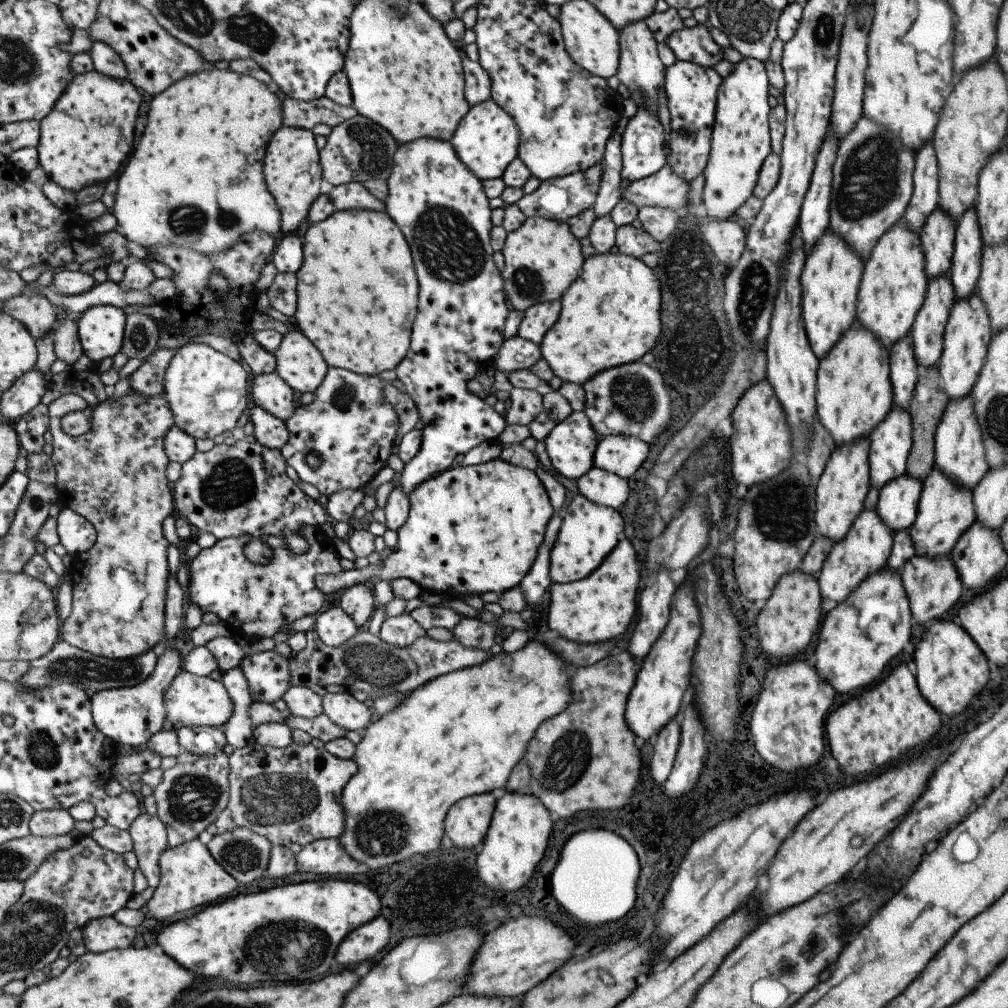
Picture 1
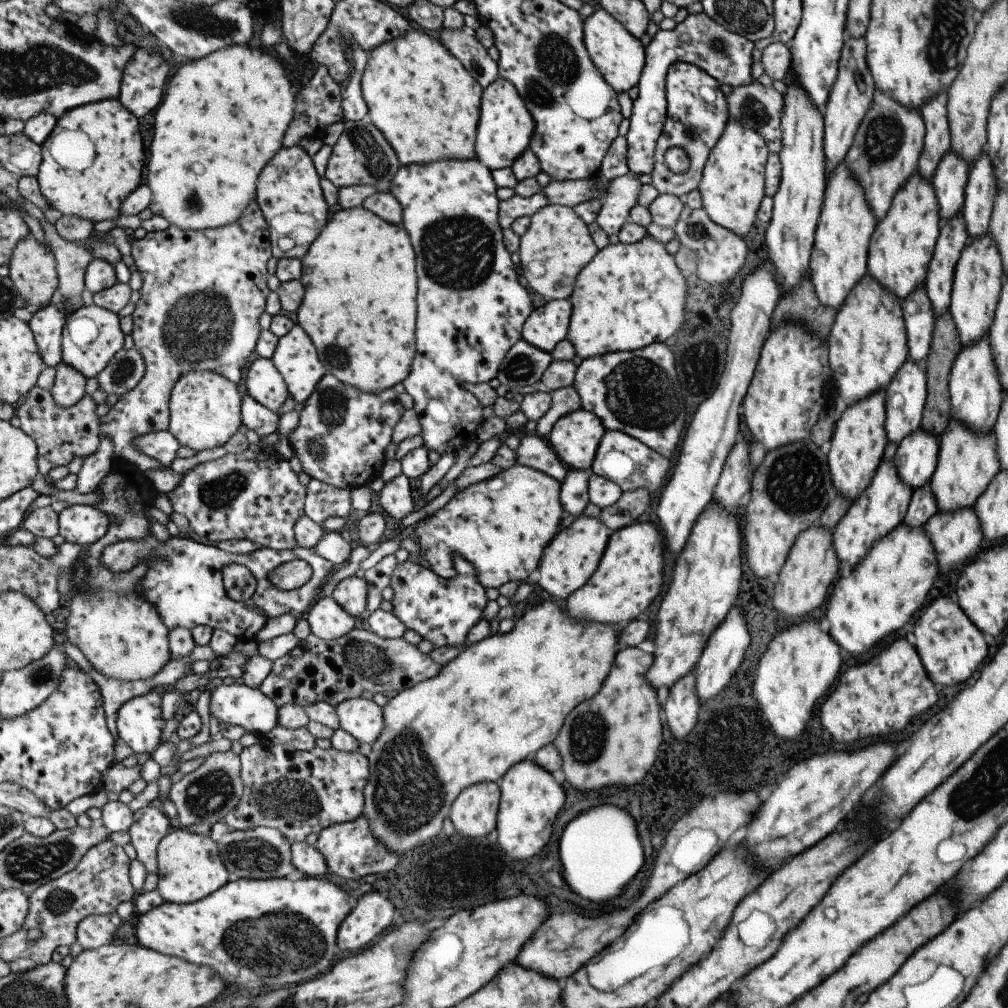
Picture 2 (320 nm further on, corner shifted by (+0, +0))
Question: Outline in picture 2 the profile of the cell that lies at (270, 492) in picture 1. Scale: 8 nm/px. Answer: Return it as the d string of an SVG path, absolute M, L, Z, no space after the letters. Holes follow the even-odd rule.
M245 449L193 467L183 476L177 487L167 494L167 498L173 512L185 515L194 532L213 544L218 545L233 539L249 539L261 548L286 551L298 546L295 527L298 520L306 514L307 487L301 484L289 460L283 458L278 451L260 450L256 453Z

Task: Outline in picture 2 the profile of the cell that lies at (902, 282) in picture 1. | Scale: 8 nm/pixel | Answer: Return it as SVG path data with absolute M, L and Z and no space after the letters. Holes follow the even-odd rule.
M915 170L903 183L903 188L899 188L899 192L893 195L883 220L875 225L868 244L867 274L891 290L899 300L905 299L915 287L924 282L940 225L932 184Z

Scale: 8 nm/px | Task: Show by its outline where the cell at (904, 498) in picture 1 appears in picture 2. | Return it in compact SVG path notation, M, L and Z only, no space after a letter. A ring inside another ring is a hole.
M920 426L904 436L892 458L902 483L912 490L927 483L935 470L938 452L938 436Z

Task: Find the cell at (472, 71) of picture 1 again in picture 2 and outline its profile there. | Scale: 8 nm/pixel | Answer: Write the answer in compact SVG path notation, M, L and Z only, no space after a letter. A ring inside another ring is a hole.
M444 27L439 40L478 79L484 89L500 77L499 63L489 56L487 48L477 40L473 32Z

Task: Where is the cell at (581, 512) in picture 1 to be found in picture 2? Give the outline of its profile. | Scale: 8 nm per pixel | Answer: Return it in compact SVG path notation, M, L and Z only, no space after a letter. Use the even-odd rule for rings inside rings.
M582 515L567 528L563 528L555 535L555 538L543 553L542 562L538 568L540 572L539 586L551 596L559 598L559 600L567 600L575 591L578 591L582 586L589 583L590 578L597 572L599 565L602 563L603 556L606 555L607 538L609 538L607 525L599 516L589 518Z

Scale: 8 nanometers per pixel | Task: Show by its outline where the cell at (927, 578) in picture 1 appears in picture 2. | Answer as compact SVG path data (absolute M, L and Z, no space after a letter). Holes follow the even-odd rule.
M973 506L960 508L950 513L937 511L924 524L923 530L931 541L939 573L945 573L951 566L955 566L958 560L971 560L971 556L977 554L977 550L983 546L984 536L982 535L977 515L974 513Z

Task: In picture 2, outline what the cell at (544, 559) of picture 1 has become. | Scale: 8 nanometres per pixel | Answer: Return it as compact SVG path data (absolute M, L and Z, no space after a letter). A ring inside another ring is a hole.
M569 469L562 483L562 503L567 510L566 515L580 518L589 506L591 475L589 471Z

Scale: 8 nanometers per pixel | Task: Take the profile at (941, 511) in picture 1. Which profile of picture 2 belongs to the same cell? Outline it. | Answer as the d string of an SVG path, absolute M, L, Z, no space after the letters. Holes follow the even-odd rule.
M949 418L945 430L938 436L938 445L936 467L928 480L938 511L950 513L973 506L976 498L1000 470L992 432L976 433Z

